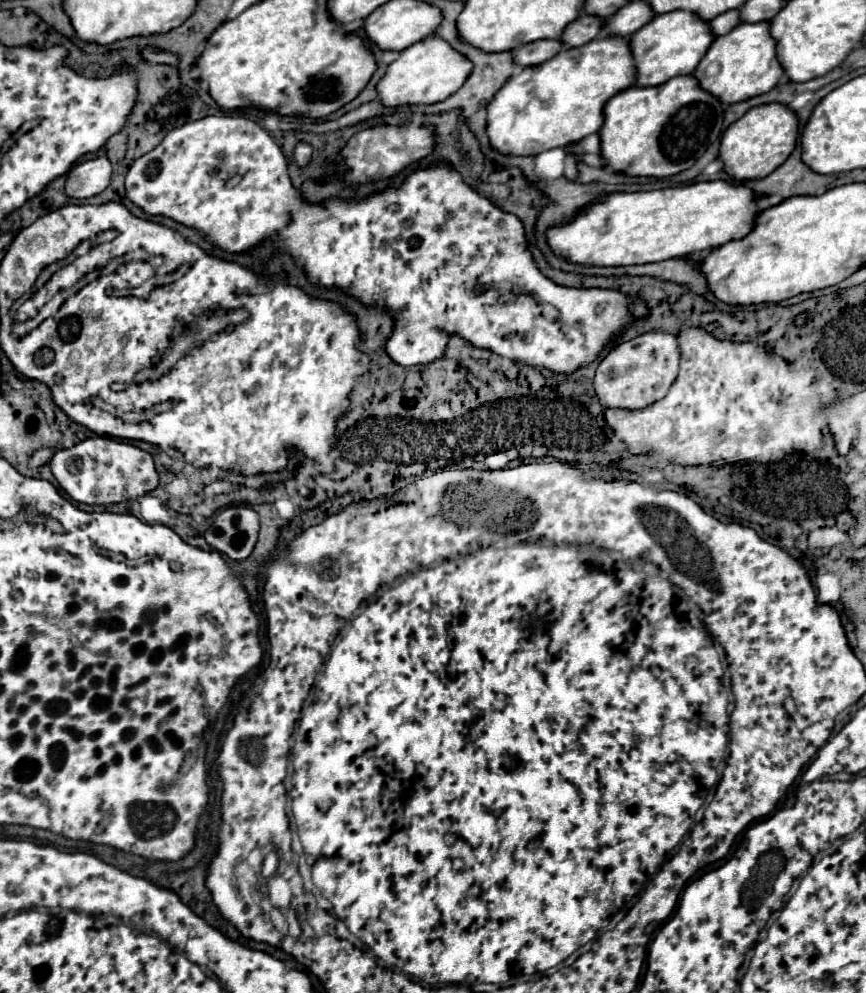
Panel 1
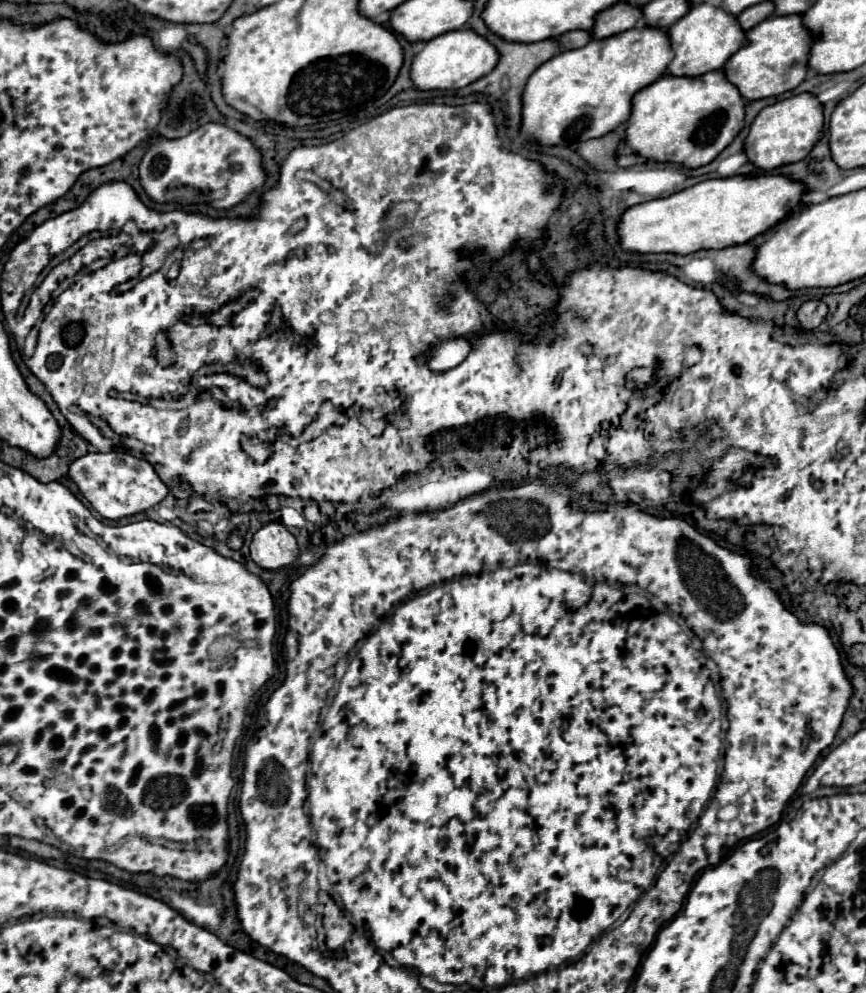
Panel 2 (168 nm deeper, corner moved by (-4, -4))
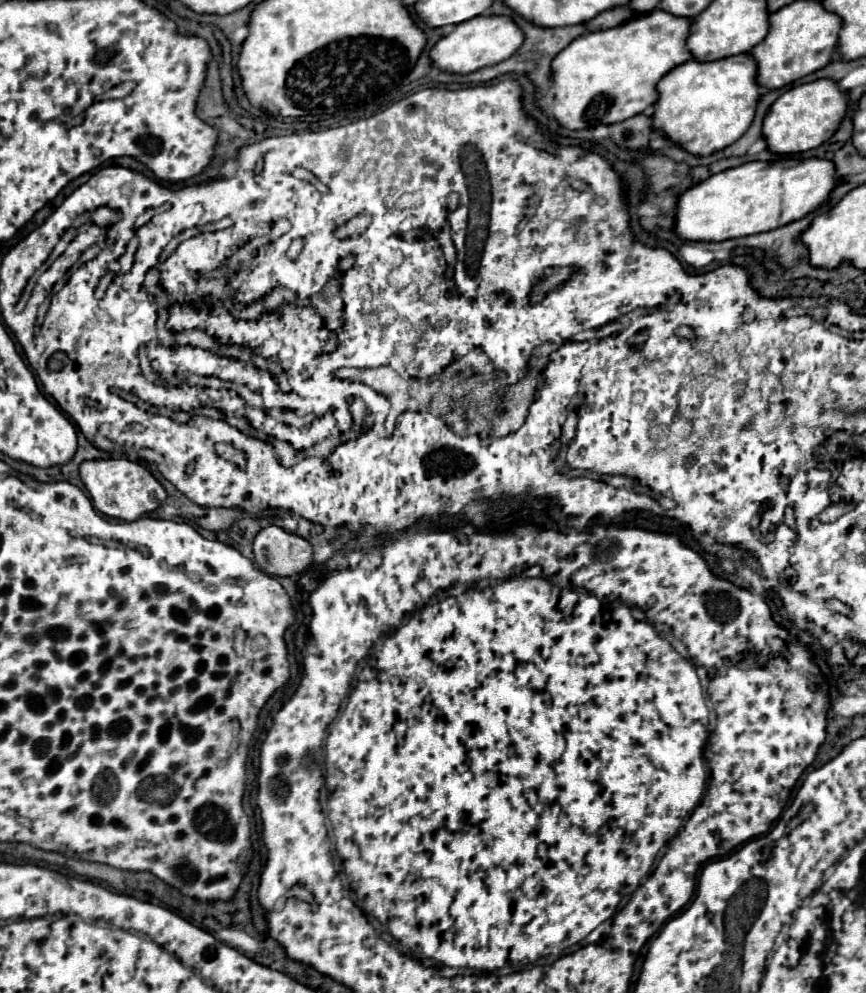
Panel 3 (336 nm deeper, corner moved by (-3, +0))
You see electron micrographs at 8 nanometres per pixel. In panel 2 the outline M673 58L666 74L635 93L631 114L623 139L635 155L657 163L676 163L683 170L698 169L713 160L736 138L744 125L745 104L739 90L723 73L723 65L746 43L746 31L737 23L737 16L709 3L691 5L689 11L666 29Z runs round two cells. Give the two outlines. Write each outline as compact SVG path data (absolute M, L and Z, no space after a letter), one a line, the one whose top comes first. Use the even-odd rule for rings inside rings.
M709 3L691 5L689 11L666 29L673 58L666 75L697 78L709 71L722 70L731 55L746 43L746 31L737 23L737 16Z
M723 70L709 71L697 78L664 74L633 96L623 139L643 159L676 163L686 171L698 169L713 162L741 132L745 104Z

